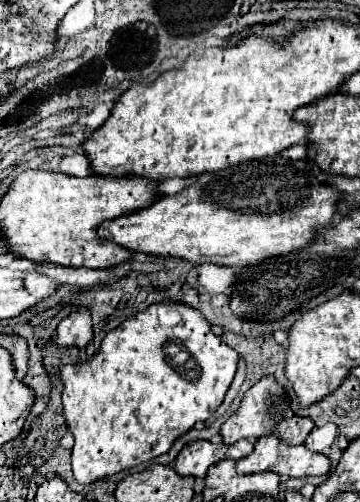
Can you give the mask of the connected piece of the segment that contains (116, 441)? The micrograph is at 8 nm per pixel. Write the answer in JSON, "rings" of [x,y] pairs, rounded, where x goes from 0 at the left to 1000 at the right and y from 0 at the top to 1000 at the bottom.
{"rings":[[[436,604],[347,635],[319,659],[303,659],[275,699],[236,723],[186,723],[164,731],[175,755],[175,831],[186,855],[208,871],[197,906],[203,946],[225,966],[258,962],[342,934],[408,922],[464,902],[481,878],[525,859],[542,839],[581,835],[647,759],[658,735],[658,699],[619,683],[592,659],[558,620],[492,604],[503,639],[486,651],[447,651],[436,639]]]}

